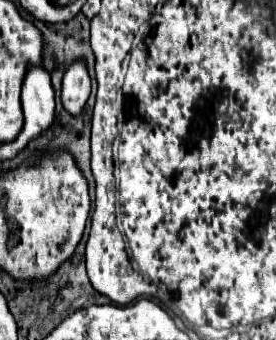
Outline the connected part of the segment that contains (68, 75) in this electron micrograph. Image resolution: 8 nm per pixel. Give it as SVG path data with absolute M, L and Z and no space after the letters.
M77 59L75 63L69 65L63 77L63 89L61 89L63 107L71 115L79 115L89 99L89 93L91 93L91 77L87 71L87 63L85 59Z

